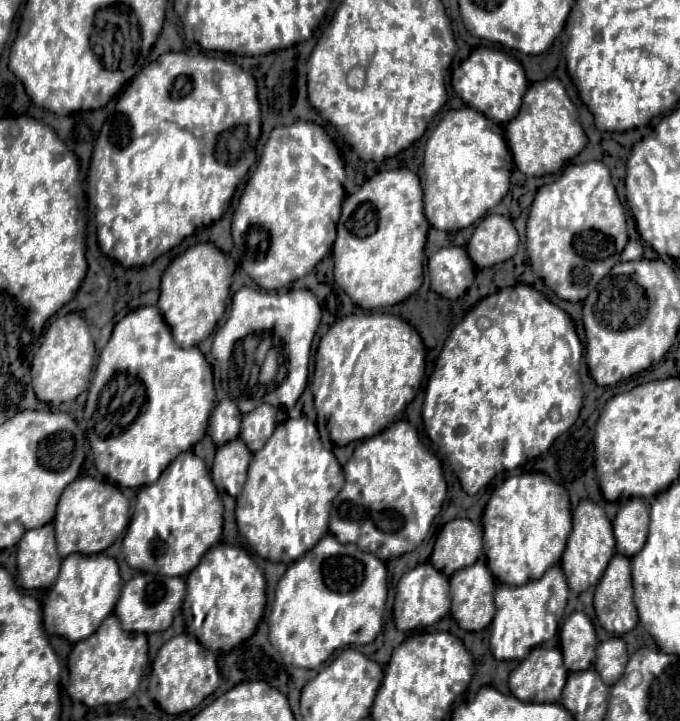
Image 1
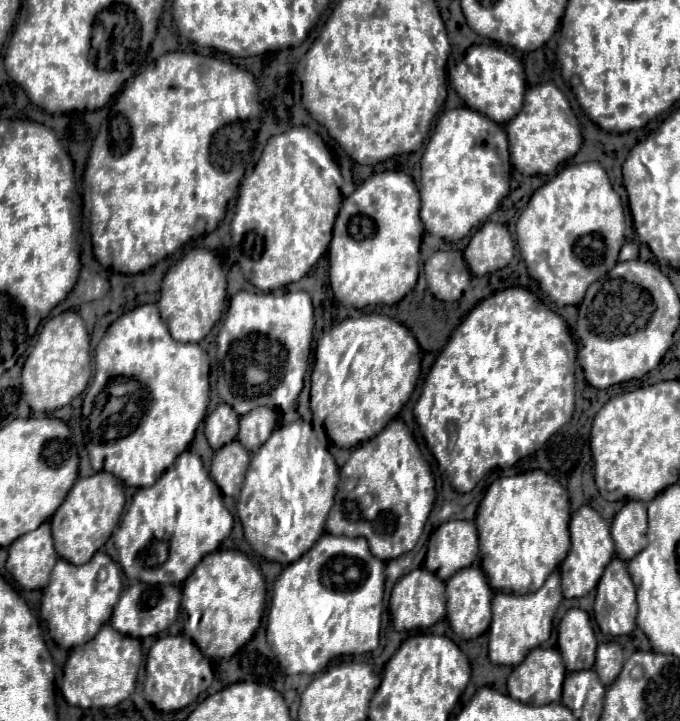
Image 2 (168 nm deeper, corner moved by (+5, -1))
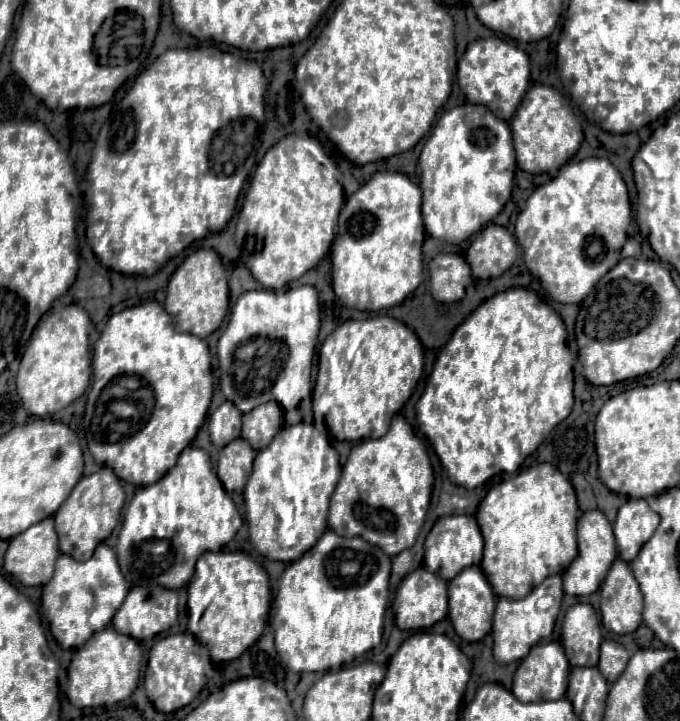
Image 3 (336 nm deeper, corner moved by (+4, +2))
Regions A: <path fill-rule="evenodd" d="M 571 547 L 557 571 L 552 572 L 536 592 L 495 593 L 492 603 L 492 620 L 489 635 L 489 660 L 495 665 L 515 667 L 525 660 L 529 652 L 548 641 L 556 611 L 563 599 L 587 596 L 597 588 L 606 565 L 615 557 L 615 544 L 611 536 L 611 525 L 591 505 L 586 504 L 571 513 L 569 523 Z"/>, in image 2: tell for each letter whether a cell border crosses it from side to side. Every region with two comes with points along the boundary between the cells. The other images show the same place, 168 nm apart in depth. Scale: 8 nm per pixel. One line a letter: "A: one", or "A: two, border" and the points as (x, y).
A: two, border (558, 570), (560, 591), (563, 598)

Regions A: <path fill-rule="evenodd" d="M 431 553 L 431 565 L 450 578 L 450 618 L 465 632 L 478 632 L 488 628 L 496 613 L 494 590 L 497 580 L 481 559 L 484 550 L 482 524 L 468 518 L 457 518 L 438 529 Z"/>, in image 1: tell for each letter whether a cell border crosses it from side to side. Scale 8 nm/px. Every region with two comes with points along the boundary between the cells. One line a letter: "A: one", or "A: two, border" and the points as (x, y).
A: two, border (480, 559), (471, 565), (463, 566), (450, 578)

